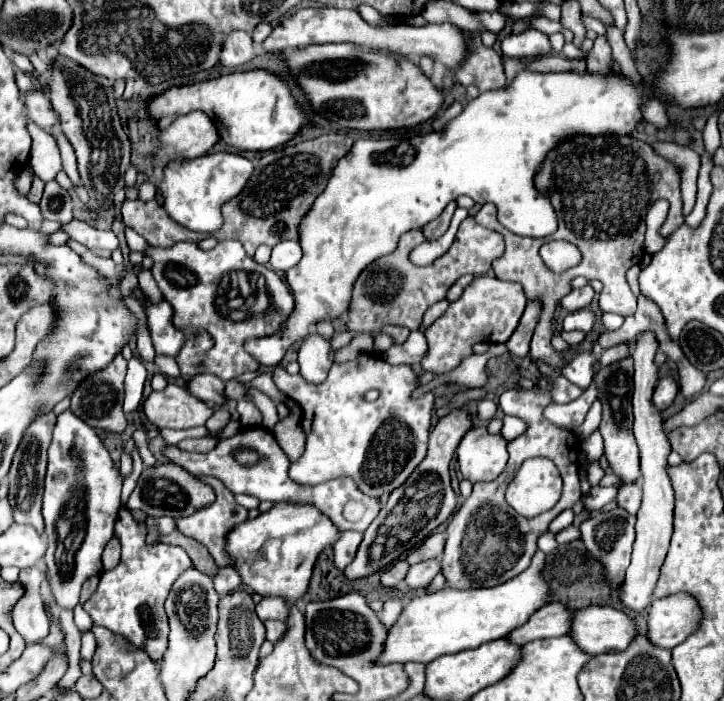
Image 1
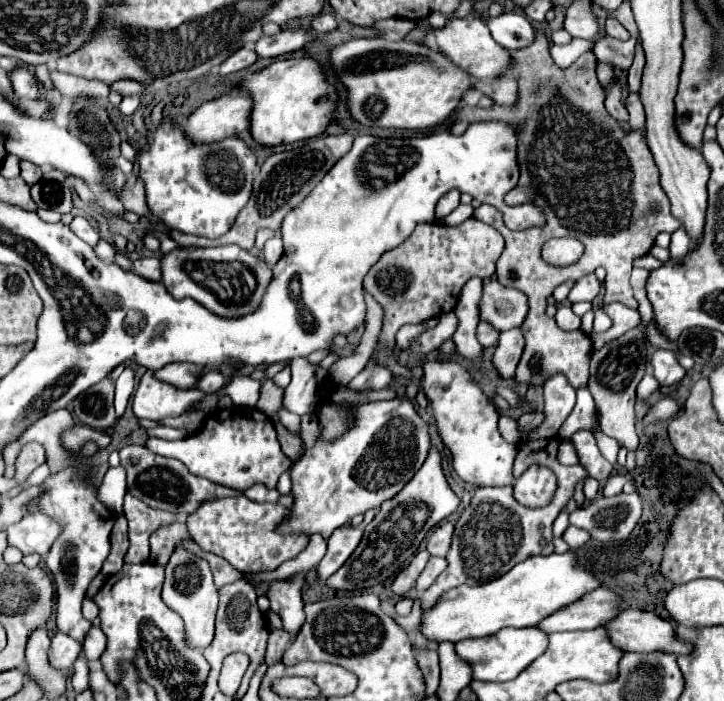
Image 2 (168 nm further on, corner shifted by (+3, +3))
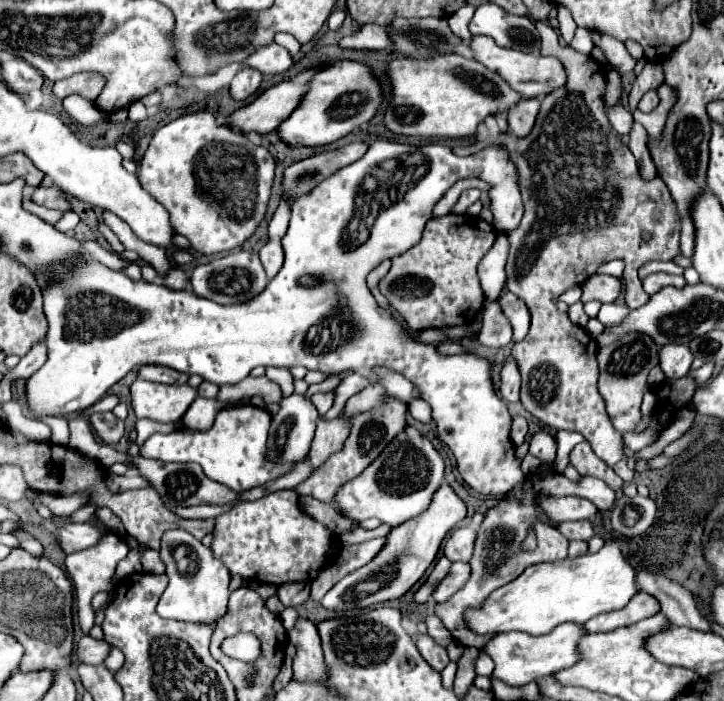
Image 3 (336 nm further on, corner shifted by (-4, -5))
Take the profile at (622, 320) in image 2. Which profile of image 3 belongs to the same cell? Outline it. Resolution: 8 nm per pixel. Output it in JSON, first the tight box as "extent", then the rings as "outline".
{"extent":[598,303,630,325],"outline":[[[604,303],[598,311],[598,319],[602,325],[618,325],[628,317],[630,309],[626,305],[618,305],[618,303]]]}

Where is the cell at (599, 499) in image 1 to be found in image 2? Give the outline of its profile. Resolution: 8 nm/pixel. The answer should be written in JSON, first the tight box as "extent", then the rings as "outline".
{"extent":[603,475,625,497],"outline":[[[611,475],[611,479],[605,483],[603,487],[603,497],[613,497],[613,495],[619,495],[623,485],[625,485],[625,477],[623,475]]]}

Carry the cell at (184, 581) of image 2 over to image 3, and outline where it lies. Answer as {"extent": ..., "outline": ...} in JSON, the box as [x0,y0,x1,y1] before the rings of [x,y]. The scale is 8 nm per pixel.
{"extent":[158,529,230,623],"outline":[[[170,529],[162,535],[160,557],[166,565],[168,587],[158,601],[158,615],[164,619],[178,621],[208,621],[214,623],[222,613],[226,613],[230,595],[230,571],[214,557],[210,547],[204,547],[194,535],[182,529]]]}

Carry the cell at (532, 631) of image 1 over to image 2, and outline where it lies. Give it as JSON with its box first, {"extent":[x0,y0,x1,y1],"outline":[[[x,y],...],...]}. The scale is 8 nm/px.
{"extent":[537,589,619,635],"outline":[[[595,589],[595,591],[585,593],[581,599],[551,613],[543,621],[539,621],[537,629],[541,629],[547,635],[555,631],[595,629],[607,623],[607,619],[615,617],[617,613],[619,613],[617,595],[609,589]]]}

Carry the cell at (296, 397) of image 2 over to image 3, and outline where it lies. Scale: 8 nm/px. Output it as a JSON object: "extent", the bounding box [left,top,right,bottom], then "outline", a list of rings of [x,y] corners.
{"extent":[266,395,318,463],"outline":[[[290,395],[284,397],[280,403],[280,411],[272,415],[272,425],[270,425],[270,435],[268,435],[268,445],[266,445],[266,459],[272,463],[300,463],[308,457],[310,443],[314,439],[316,431],[316,421],[318,421],[318,411],[310,405],[310,399],[304,395]]]}

